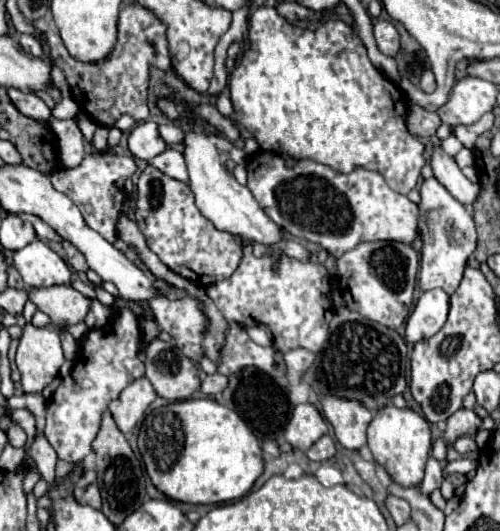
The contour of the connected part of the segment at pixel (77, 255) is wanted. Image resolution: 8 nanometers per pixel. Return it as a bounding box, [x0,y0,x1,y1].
[63,242,87,270]

